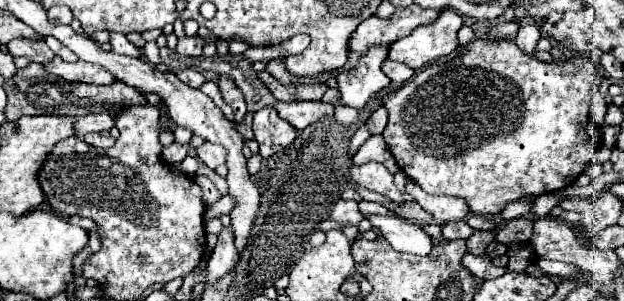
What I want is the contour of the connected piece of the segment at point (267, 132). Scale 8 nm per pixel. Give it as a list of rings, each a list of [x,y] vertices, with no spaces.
[[[264,106],[254,114],[254,138],[264,158],[286,148],[296,138],[296,128],[282,120],[274,106]]]

